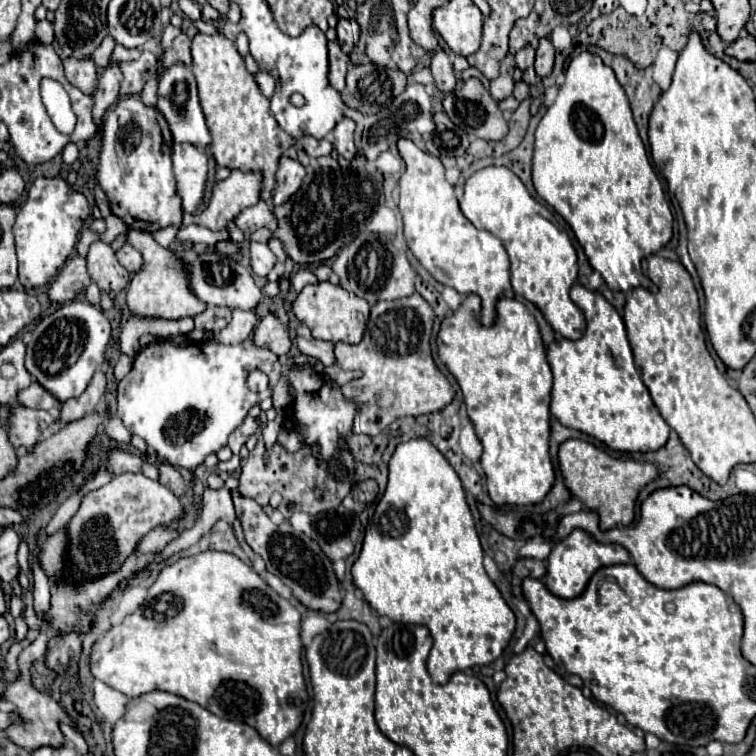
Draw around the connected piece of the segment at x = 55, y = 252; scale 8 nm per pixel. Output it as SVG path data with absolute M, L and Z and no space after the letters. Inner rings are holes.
M39 176L31 184L27 200L19 208L13 226L17 260L19 260L19 282L25 288L49 284L49 280L57 274L57 270L65 264L67 256L75 248L79 232L89 214L91 210L87 198L75 188L71 188L63 178Z

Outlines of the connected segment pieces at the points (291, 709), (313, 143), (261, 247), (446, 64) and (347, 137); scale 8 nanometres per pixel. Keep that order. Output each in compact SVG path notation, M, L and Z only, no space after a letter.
M201 552L195 556L185 556L179 558L173 564L167 564L161 574L157 576L157 580L153 582L153 586L147 592L145 604L141 604L133 614L125 616L125 620L119 626L113 626L103 638L99 638L93 644L91 650L91 674L97 680L103 680L107 686L123 692L129 698L153 692L153 690L165 690L169 694L177 694L183 696L185 700L197 702L199 706L207 708L209 712L213 712L215 716L221 718L229 718L229 720L239 720L245 722L249 726L253 726L271 746L279 746L287 736L291 736L301 720L303 720L303 710L305 710L305 702L307 702L307 690L305 690L305 682L303 682L303 674L301 674L301 638L299 638L299 622L301 622L301 614L297 608L293 608L285 598L281 598L273 588L269 588L259 574L243 564L235 554L227 554L227 552Z
M303 136L303 138L301 138L301 144L303 144L305 152L307 152L309 156L315 156L315 158L325 156L325 154L331 154L331 150L333 150L331 142L325 140L325 138L323 138L323 140L317 140L317 138L311 138L311 136Z
M251 242L251 268L257 276L267 276L275 266L275 254L267 244Z
M437 48L433 52L433 58L431 58L431 72L433 72L433 78L435 78L435 86L441 90L441 92L451 92L457 84L455 80L455 74L453 74L453 66L451 66L451 60L447 56L445 50Z
M343 118L341 122L337 122L337 126L333 128L335 134L335 148L337 152L351 160L355 156L355 142L353 142L353 132L355 132L355 124L351 122L351 118Z

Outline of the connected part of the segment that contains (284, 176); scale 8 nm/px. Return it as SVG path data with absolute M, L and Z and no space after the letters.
M289 156L279 158L279 168L277 168L277 188L273 194L273 204L279 206L283 202L287 202L303 184L305 178L305 168L299 160L293 160Z

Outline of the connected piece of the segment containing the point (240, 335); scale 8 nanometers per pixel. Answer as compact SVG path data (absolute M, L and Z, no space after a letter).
M233 310L233 320L217 332L205 332L205 338L209 342L219 342L219 344L239 344L249 338L257 324L257 316L251 310Z

